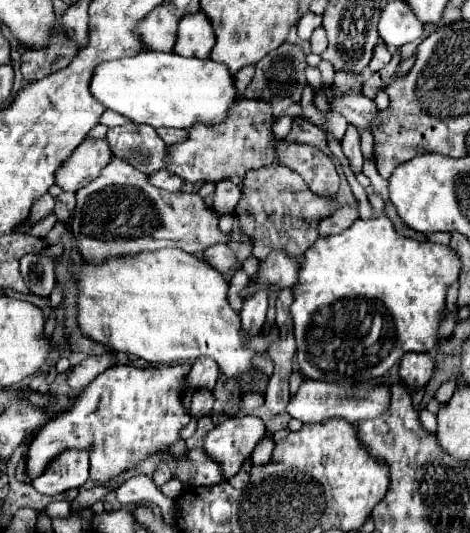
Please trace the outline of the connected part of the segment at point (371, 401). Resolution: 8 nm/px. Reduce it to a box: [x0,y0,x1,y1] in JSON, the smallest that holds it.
[286,381,390,423]

